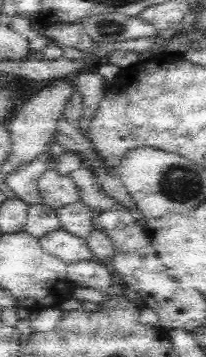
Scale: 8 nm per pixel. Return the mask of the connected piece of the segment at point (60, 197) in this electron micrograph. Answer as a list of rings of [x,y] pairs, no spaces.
[[[53,167],[39,177],[38,190],[43,205],[51,209],[80,201],[74,181],[68,176],[60,175]]]

